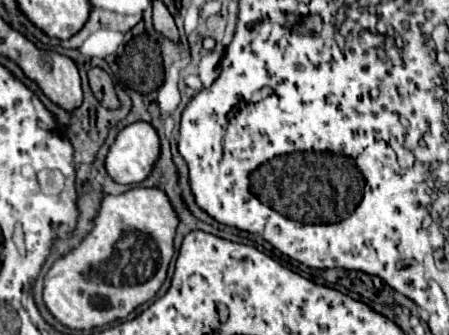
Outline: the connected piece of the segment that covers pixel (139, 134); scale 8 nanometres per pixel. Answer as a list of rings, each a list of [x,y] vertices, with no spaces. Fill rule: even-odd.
[[[150,122],[126,126],[110,146],[106,170],[118,184],[138,184],[150,176],[160,158],[160,138]]]

